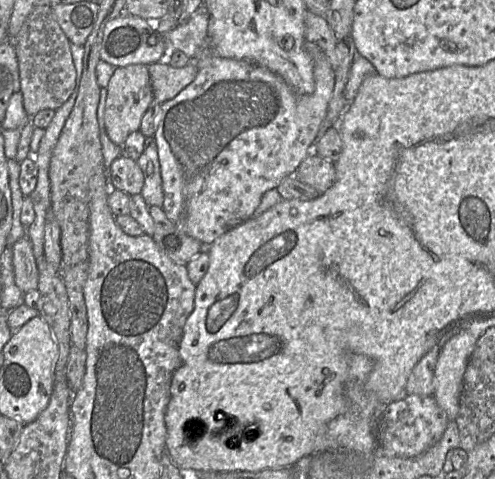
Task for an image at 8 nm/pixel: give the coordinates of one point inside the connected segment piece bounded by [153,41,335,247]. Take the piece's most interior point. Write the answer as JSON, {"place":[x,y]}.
{"place":[238,129]}

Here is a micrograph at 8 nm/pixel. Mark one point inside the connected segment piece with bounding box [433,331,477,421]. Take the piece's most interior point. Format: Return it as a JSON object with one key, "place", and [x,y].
{"place":[454,355]}

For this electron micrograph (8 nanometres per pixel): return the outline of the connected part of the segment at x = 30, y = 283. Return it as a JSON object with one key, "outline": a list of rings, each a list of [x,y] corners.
{"outline":[[[24,236],[17,240],[12,247],[12,252],[16,286],[24,294],[31,290],[37,290],[39,272],[29,238]]]}

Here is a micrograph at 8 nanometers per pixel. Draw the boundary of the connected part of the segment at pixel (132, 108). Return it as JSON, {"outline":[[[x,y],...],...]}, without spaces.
{"outline":[[[133,64],[116,68],[107,89],[104,111],[106,132],[114,144],[122,147],[131,133],[140,130],[142,118],[154,99],[148,66]]]}

